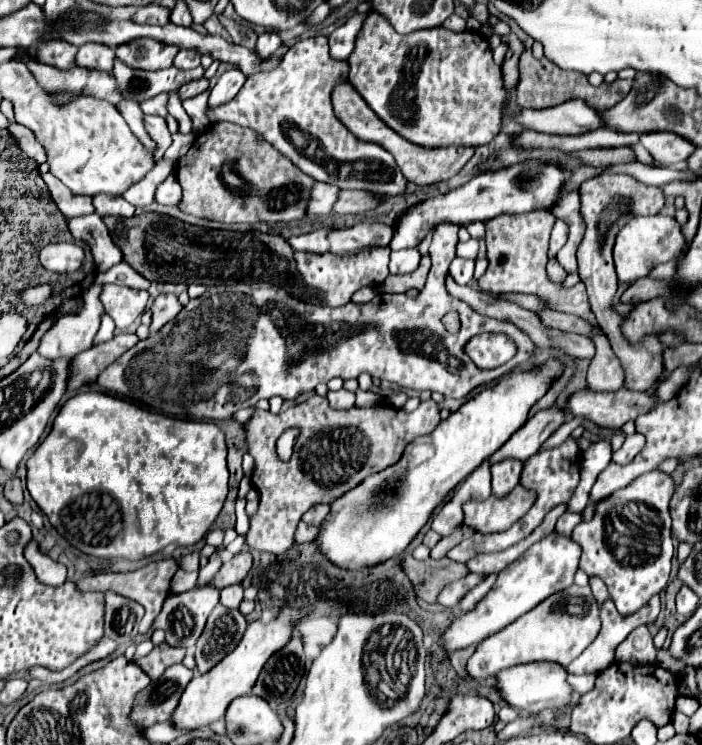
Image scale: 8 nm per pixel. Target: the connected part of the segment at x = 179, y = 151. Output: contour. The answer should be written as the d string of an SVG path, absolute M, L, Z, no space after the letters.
M180 132L172 134L172 144L170 148L166 150L166 156L164 158L170 158L170 160L178 160L188 148L190 148L190 142L194 140L194 136L184 136Z

